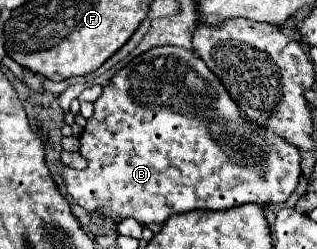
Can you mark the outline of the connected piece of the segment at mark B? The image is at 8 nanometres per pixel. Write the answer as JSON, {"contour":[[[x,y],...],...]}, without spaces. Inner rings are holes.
{"contour":[[[158,46],[152,48],[136,58],[132,58],[116,76],[110,80],[110,84],[104,86],[102,96],[94,102],[94,114],[88,118],[86,128],[80,136],[80,156],[86,158],[88,166],[84,170],[74,170],[70,166],[62,166],[62,178],[66,184],[68,194],[86,210],[86,212],[102,212],[104,218],[112,222],[122,222],[124,218],[134,218],[142,226],[148,226],[152,222],[166,222],[174,214],[190,212],[190,210],[228,210],[242,204],[282,204],[288,200],[288,196],[296,190],[300,180],[300,152],[296,146],[290,146],[288,142],[282,142],[276,134],[270,134],[262,130],[260,126],[254,126],[254,122],[246,120],[242,110],[238,110],[236,102],[228,96],[222,82],[208,70],[208,66],[194,56],[190,50],[176,48],[176,46]]]}

